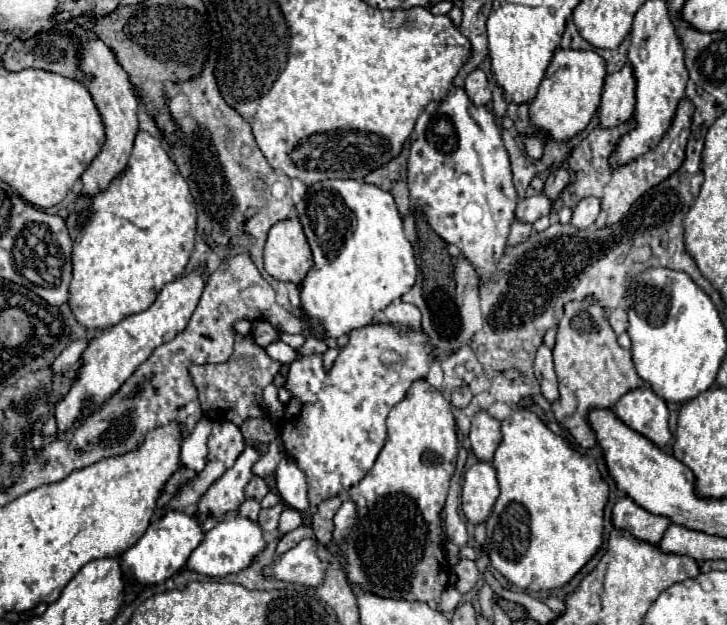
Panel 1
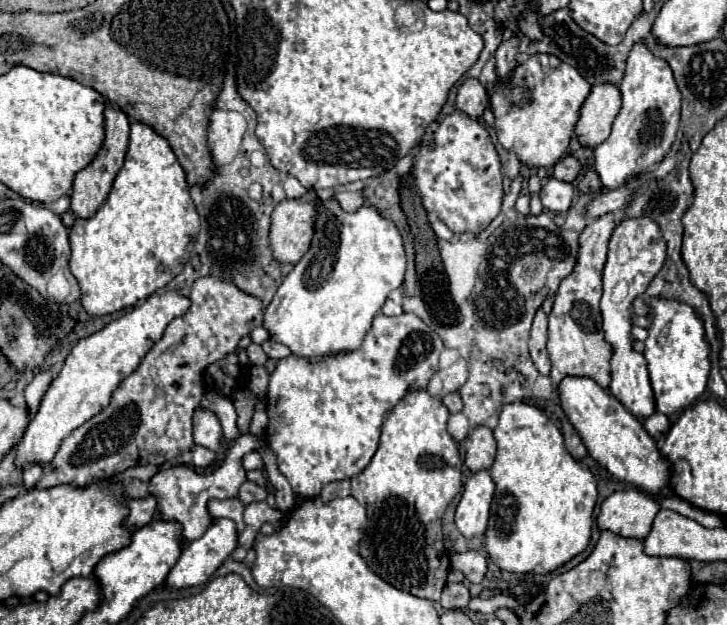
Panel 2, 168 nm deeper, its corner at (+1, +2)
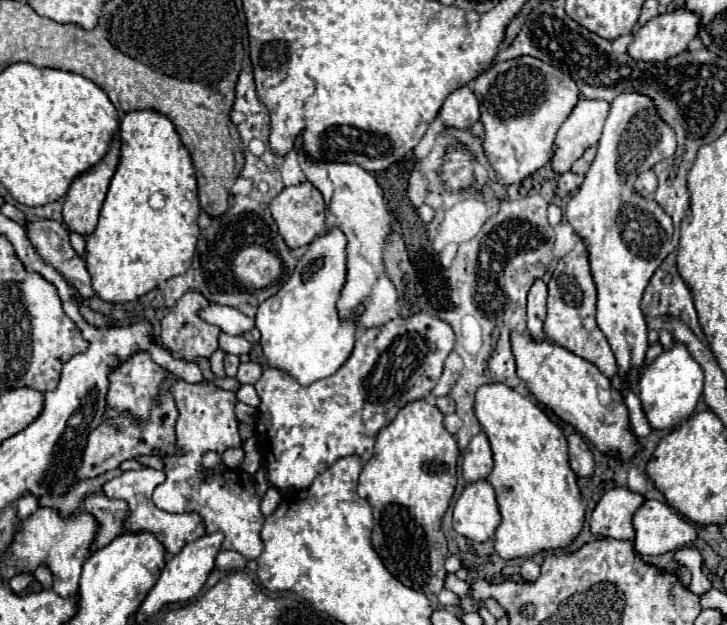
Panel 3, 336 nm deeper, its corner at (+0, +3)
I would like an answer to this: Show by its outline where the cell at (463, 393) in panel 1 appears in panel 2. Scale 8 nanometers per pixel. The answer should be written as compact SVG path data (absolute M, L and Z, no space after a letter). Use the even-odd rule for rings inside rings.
M451 392L443 398L443 404L449 408L449 412L459 412L463 408L463 400L461 400L461 394L459 392Z

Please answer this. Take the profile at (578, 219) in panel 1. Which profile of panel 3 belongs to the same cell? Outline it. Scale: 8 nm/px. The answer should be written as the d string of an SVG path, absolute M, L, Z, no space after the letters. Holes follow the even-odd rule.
M654 171L640 173L638 179L636 179L636 185L634 185L634 189L636 189L640 195L644 195L644 197L652 197L654 191L656 191L656 187L658 187L658 179L656 179Z

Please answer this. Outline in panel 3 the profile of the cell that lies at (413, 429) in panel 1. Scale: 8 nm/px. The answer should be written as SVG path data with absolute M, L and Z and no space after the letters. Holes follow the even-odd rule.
M424 399L412 401L406 407L402 407L396 419L378 433L374 455L362 467L358 481L358 495L368 499L374 511L372 543L384 567L406 587L422 591L426 595L438 593L444 587L444 577L446 577L444 561L448 557L448 545L444 533L440 531L440 525L442 525L442 515L446 513L450 499L454 495L456 461L460 453L454 435L450 435L442 425L444 415L438 411L440 411L438 407L426 403Z

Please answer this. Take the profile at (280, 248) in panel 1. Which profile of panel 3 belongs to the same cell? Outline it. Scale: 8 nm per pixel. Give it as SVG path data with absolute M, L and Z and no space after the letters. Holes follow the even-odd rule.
M310 181L292 185L292 187L284 187L282 193L272 199L270 211L272 211L272 217L290 249L310 243L314 237L318 237L326 229L326 223L324 223L326 221L326 205L324 205L322 193Z

